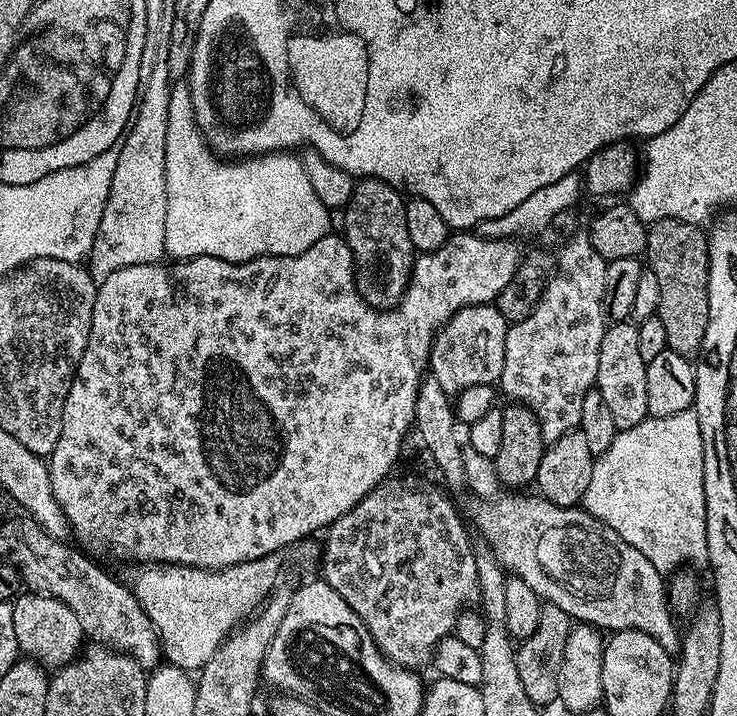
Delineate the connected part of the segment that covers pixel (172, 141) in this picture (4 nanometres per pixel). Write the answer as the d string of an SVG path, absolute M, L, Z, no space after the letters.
M176 82L172 84L170 94L170 106L166 108L166 238L164 239L165 253L173 261L193 260L199 256L209 256L210 258L222 258L226 262L235 264L245 264L247 260L257 260L259 256L297 256L302 254L302 250L310 250L314 242L318 242L323 236L329 235L328 216L330 210L322 206L322 201L318 194L314 194L314 189L310 186L310 178L306 178L303 159L299 155L289 154L287 151L270 152L263 156L249 156L240 158L233 162L228 158L221 158L213 152L205 140L198 122L194 118L194 102L190 98L190 90L187 83Z

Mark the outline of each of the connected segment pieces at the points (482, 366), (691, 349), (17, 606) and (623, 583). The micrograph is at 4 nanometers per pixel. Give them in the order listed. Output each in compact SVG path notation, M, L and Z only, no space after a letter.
M495 303L479 304L458 310L437 332L428 355L430 375L438 378L442 390L455 394L470 386L495 385L502 374L502 362L506 358L506 334L510 321L496 309Z
M655 220L647 225L648 247L646 249L646 264L658 278L660 297L656 315L666 330L667 351L696 358L704 347L706 338L706 322L710 318L710 298L708 297L708 236L703 227L687 224L681 220Z
M24 590L11 601L14 610L14 635L18 638L18 646L25 657L31 658L45 669L55 670L79 657L86 644L82 630L82 622L78 622L78 614L53 596L45 596L43 592Z
M528 494L509 495L512 496L509 500L504 500L498 504L496 504L497 502L476 502L476 505L472 508L472 520L476 523L477 530L484 535L485 541L483 540L483 543L498 558L498 562L504 568L505 573L520 576L522 582L527 582L530 585L530 590L534 590L534 594L538 594L544 604L558 606L558 610L562 610L573 621L581 624L591 624L593 628L603 630L608 634L628 630L642 631L644 634L648 634L651 638L654 638L654 641L658 642L658 645L662 646L663 650L671 654L679 653L682 643L682 632L681 629L676 629L676 623L678 623L677 617L668 606L668 592L665 577L657 568L650 566L650 558L646 558L646 554L642 554L642 550L634 550L634 546L630 546L630 542L618 538L618 534L614 534L614 530L610 530L608 524L604 524L598 518L594 518L583 506L563 508L554 502L545 500L539 494L531 494L532 496L524 495Z

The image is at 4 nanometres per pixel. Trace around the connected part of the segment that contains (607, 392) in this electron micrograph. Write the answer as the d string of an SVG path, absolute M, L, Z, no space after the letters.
M632 322L609 323L604 330L602 350L598 350L598 378L595 391L602 394L618 430L638 426L638 422L649 417L646 406L647 369L647 363L638 350L637 325Z

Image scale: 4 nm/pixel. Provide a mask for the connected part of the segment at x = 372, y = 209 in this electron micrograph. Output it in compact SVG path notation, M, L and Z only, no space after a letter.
M360 178L356 180L354 190L350 194L350 202L342 209L344 216L342 235L352 251L352 263L356 265L356 289L367 304L383 312L389 312L402 302L408 283L412 280L412 266L416 263L417 253L406 230L405 203L405 197L386 182Z

